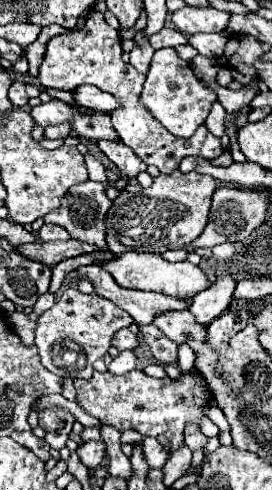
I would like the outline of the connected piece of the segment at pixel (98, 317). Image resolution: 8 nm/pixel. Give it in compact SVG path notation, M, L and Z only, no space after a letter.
M67 288L57 296L53 308L37 318L35 346L39 348L41 364L61 378L91 378L93 362L107 354L113 334L131 322L133 318L125 310L99 298L99 294L83 294Z

